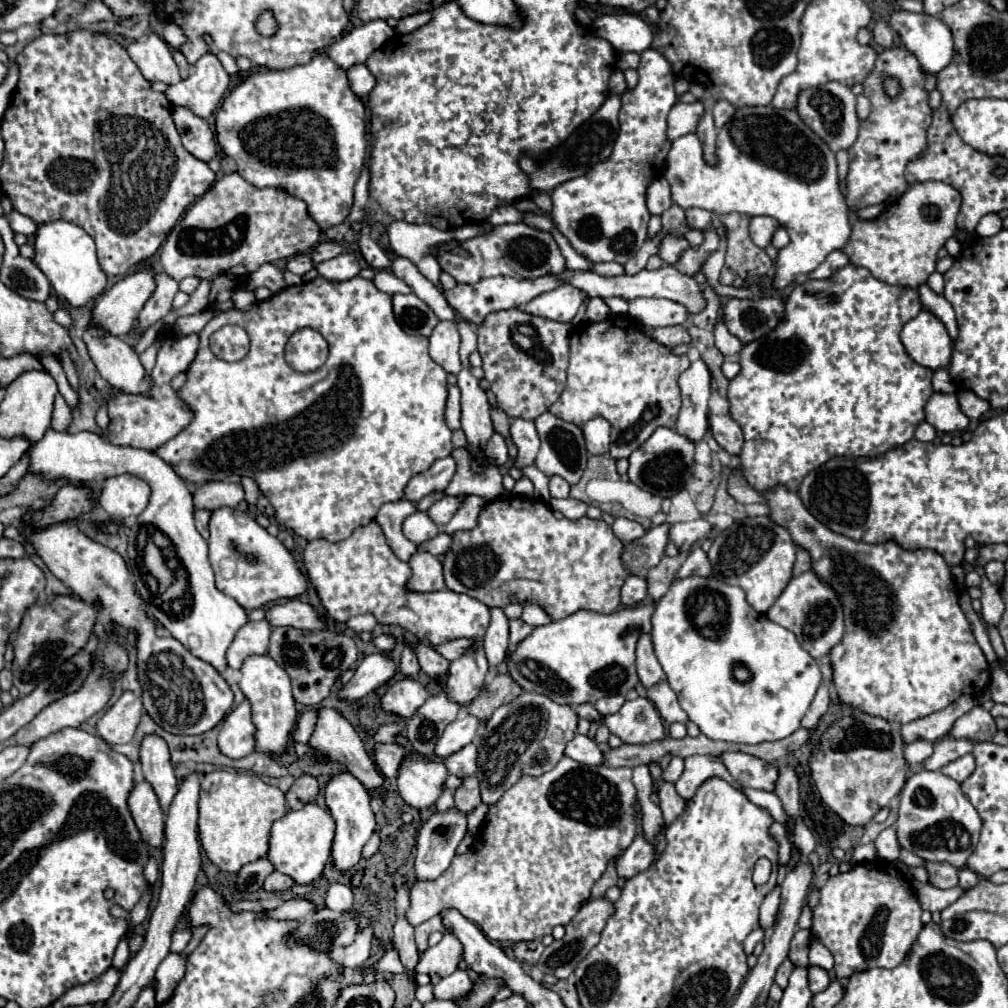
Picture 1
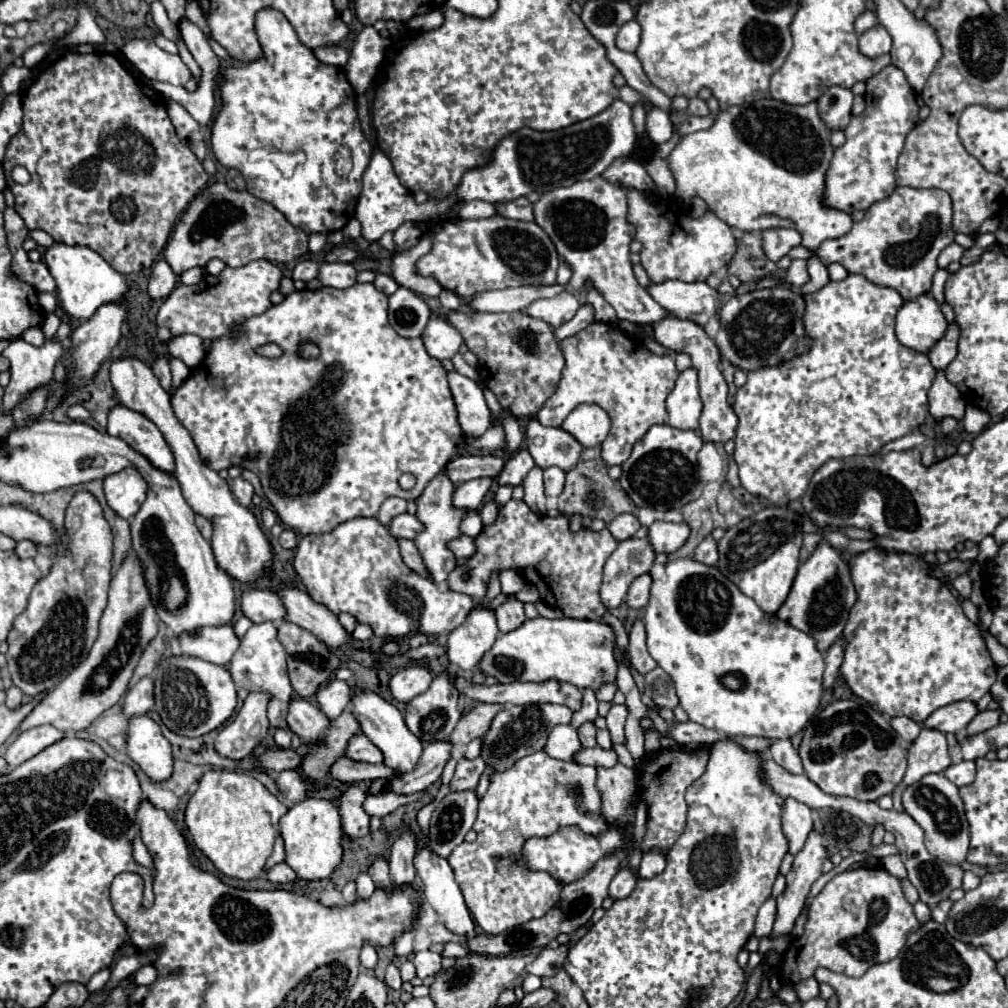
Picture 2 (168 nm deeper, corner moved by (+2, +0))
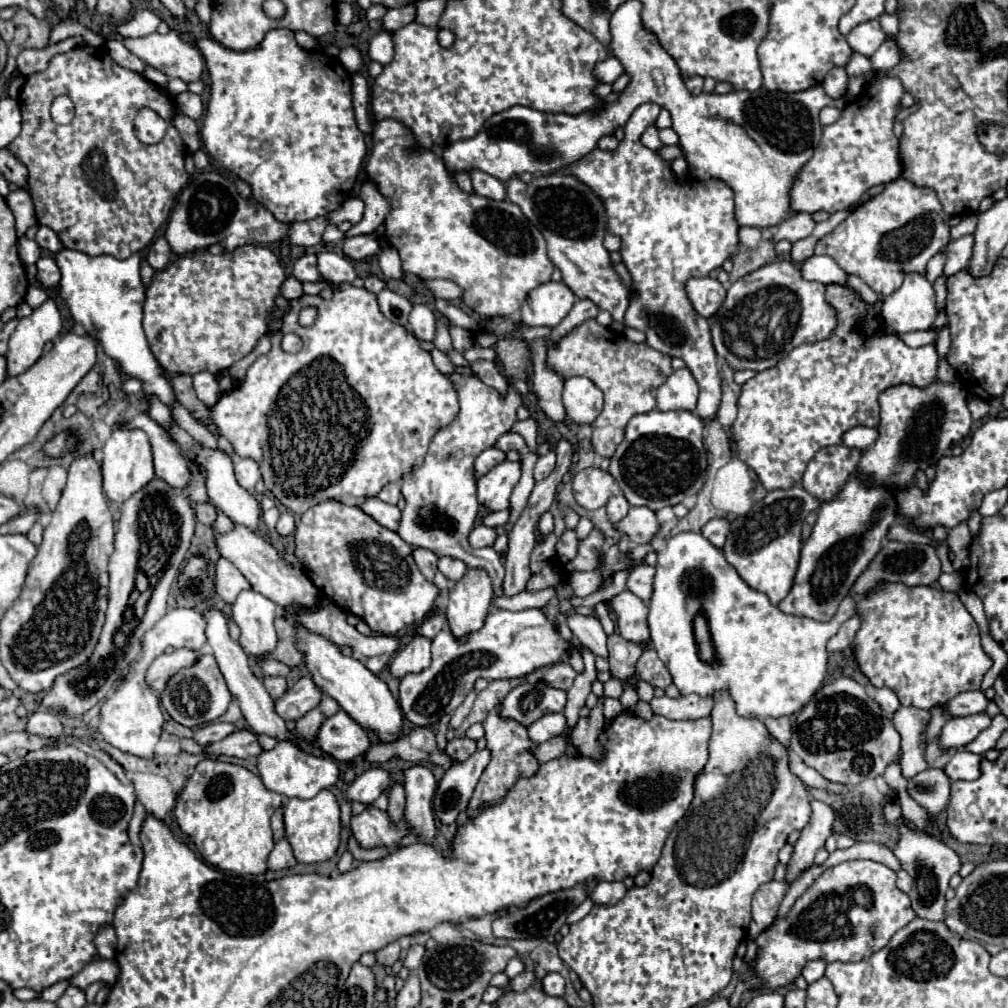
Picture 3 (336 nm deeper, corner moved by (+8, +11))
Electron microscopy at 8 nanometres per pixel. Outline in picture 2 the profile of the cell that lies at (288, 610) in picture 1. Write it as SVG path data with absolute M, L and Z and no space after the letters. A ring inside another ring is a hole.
M252 589L242 595L242 613L254 623L262 621L282 621L286 617L286 605L272 591Z

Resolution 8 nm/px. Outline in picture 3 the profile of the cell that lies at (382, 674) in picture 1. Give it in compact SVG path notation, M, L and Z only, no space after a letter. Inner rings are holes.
M304 676L284 694L284 698L274 700L274 710L282 720L298 720L308 710L312 710L320 702L320 698L322 692L316 688L312 678Z

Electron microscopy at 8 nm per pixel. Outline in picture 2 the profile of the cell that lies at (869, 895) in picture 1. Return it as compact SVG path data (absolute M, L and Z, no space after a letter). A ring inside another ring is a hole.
M860 867L838 873L810 903L804 935L794 939L784 953L784 983L792 985L812 977L816 967L860 977L872 965L894 959L904 947L906 937L918 927L920 923L902 893L900 879L882 867Z

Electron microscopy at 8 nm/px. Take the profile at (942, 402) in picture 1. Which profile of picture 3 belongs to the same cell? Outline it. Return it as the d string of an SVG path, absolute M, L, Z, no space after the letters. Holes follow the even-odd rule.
M940 328L938 340L936 340L936 348L938 348L940 358L944 358L948 354L948 346L950 346L950 332L948 332L948 328Z

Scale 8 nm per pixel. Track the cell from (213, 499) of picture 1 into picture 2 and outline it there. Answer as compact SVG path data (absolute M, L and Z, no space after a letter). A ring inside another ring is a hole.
M242 477L232 479L232 487L230 489L232 489L232 493L234 493L234 497L236 497L236 501L240 505L244 505L244 507L250 505L252 495L254 495L254 487L246 479L242 479Z

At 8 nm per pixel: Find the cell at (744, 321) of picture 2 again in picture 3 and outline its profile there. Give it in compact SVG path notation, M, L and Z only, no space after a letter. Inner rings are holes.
M780 258L766 264L752 274L740 278L728 288L728 296L722 308L708 320L712 330L712 344L718 356L722 356L732 370L768 370L786 358L794 348L802 344L820 342L832 336L836 328L836 310L826 300L826 288L820 282L808 282L802 278L800 266L790 258Z

